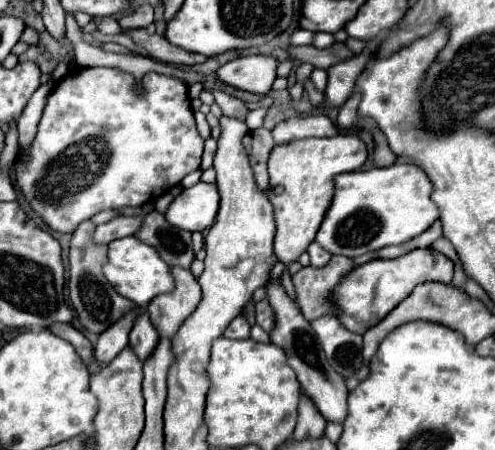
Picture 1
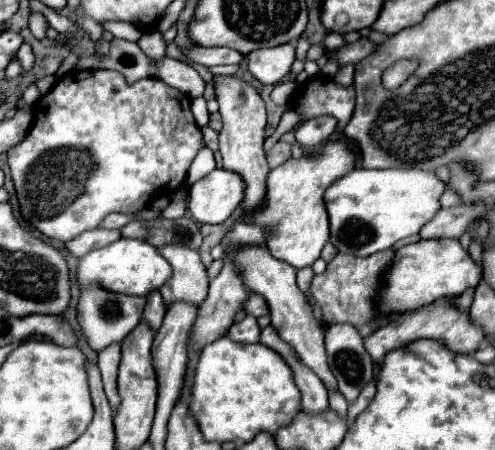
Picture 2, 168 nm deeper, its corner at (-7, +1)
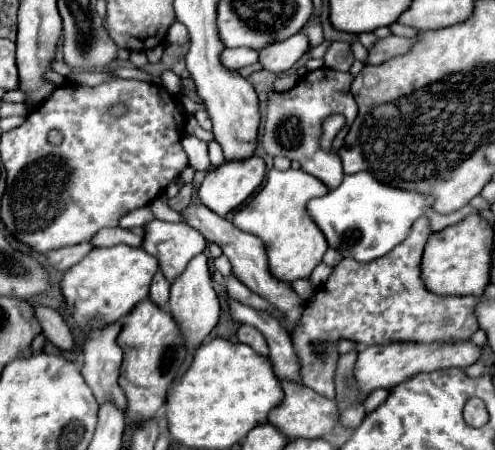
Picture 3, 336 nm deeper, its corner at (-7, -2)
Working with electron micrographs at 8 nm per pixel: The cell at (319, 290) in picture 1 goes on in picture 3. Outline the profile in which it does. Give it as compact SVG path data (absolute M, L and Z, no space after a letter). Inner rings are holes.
M420 217L412 225L412 233L396 245L396 249L376 261L370 263L358 263L352 259L342 259L328 281L316 291L316 297L306 305L304 315L300 319L300 325L292 333L292 343L294 351L300 359L300 375L304 379L304 385L320 393L322 397L334 399L334 369L338 361L338 351L336 351L336 341L340 337L352 339L360 345L384 345L388 341L418 341L418 343L432 343L432 341L460 341L460 339L470 339L474 331L478 331L478 321L476 321L476 305L478 297L438 297L430 291L424 289L420 281L420 259L422 251L426 245L426 239L430 235L428 229L428 219Z

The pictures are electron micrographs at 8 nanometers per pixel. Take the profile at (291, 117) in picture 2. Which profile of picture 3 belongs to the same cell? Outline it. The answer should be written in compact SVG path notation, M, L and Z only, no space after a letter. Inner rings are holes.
M256 155L246 161L224 163L206 173L198 189L198 199L216 215L226 217L258 189L264 175L266 163Z

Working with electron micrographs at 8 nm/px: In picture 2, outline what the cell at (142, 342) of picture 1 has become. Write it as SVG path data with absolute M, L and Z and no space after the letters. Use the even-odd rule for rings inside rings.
M152 290L152 292L148 294L148 302L146 302L142 320L144 320L146 324L150 324L152 330L158 330L158 328L162 326L164 314L166 314L166 304L164 304L164 300L162 300L162 294L160 294L160 290Z

